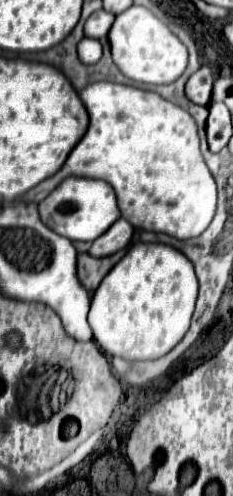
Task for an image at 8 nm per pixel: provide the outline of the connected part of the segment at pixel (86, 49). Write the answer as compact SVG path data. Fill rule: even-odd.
M82 38L77 45L78 57L86 64L92 64L93 61L97 62L102 57L102 45L98 40L92 40L92 38ZM96 57L96 58L95 58Z

